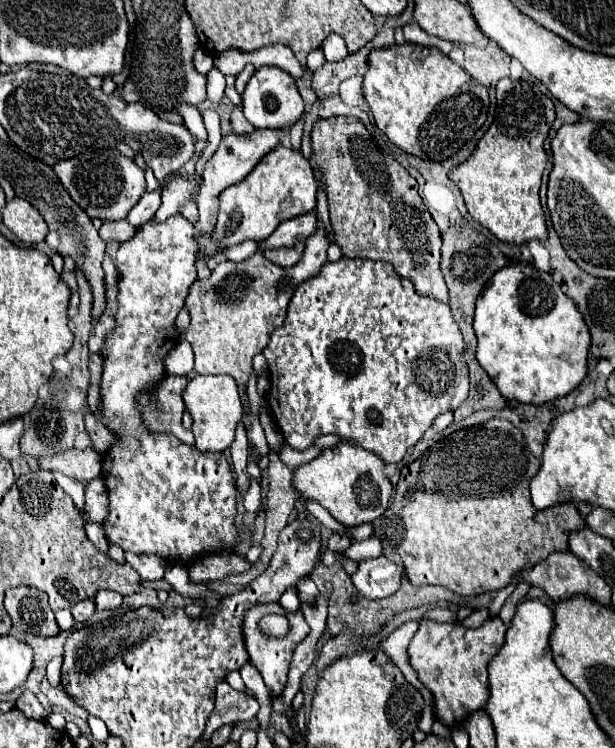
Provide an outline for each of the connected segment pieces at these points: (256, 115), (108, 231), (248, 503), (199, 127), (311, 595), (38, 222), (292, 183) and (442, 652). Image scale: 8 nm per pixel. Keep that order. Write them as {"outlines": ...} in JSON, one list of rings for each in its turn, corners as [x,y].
{"outlines":[[[[264,66],[254,72],[254,76],[250,78],[250,82],[242,94],[242,110],[244,110],[246,120],[254,128],[282,130],[282,128],[290,128],[292,124],[296,124],[300,120],[300,116],[304,112],[304,102],[302,102],[302,96],[298,94],[296,80],[288,72],[274,68],[274,66]]],[[[110,220],[100,228],[100,236],[104,242],[126,242],[136,234],[136,228],[128,224],[128,220]]],[[[253,478],[248,490],[242,495],[243,505],[250,513],[257,514],[261,507],[261,485]]],[[[180,106],[178,112],[184,116],[184,124],[192,132],[192,136],[196,140],[206,140],[206,128],[204,128],[204,122],[202,122],[200,112],[194,106]]],[[[310,578],[298,582],[298,584],[296,584],[296,590],[298,590],[298,598],[300,598],[302,602],[314,602],[316,596],[318,596],[318,588],[316,588],[316,584],[314,584]]],[[[14,198],[6,202],[2,210],[2,220],[22,242],[28,242],[28,244],[38,244],[48,234],[46,220],[24,198]]],[[[276,146],[276,150],[268,152],[242,182],[228,186],[220,194],[218,224],[212,238],[220,248],[244,240],[262,242],[262,238],[268,238],[280,222],[312,212],[316,208],[316,190],[318,184],[310,162],[292,148]]],[[[498,616],[488,618],[480,628],[464,628],[458,622],[432,622],[432,620],[422,620],[418,632],[414,634],[410,646],[408,646],[408,660],[414,672],[418,674],[418,680],[432,692],[434,696],[434,716],[440,724],[446,728],[456,728],[460,726],[472,712],[484,710],[488,698],[490,698],[490,682],[488,682],[488,664],[498,654],[498,650],[504,644],[504,624]]]]}

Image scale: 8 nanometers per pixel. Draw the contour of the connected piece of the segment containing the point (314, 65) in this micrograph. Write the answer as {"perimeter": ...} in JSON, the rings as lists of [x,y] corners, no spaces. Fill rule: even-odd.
{"perimeter":[[[321,49],[312,50],[307,56],[307,68],[310,71],[315,71],[325,62],[325,57]]]}

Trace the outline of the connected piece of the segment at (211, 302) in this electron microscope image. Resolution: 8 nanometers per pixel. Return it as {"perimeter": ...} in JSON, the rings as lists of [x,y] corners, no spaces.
{"perimeter":[[[318,226],[305,240],[302,260],[290,268],[280,268],[266,260],[262,252],[256,252],[242,262],[220,262],[210,278],[196,280],[186,298],[190,312],[188,344],[194,350],[194,370],[198,374],[228,374],[238,382],[242,394],[252,372],[252,356],[262,352],[272,330],[282,326],[294,288],[316,276],[322,264],[326,264],[328,246],[328,234],[324,226]]]}

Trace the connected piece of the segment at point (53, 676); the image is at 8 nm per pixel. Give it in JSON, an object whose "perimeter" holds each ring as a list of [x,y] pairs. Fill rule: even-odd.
{"perimeter":[[[58,656],[52,658],[46,666],[46,678],[56,688],[60,688],[60,666],[62,666],[62,658],[58,658]]]}

